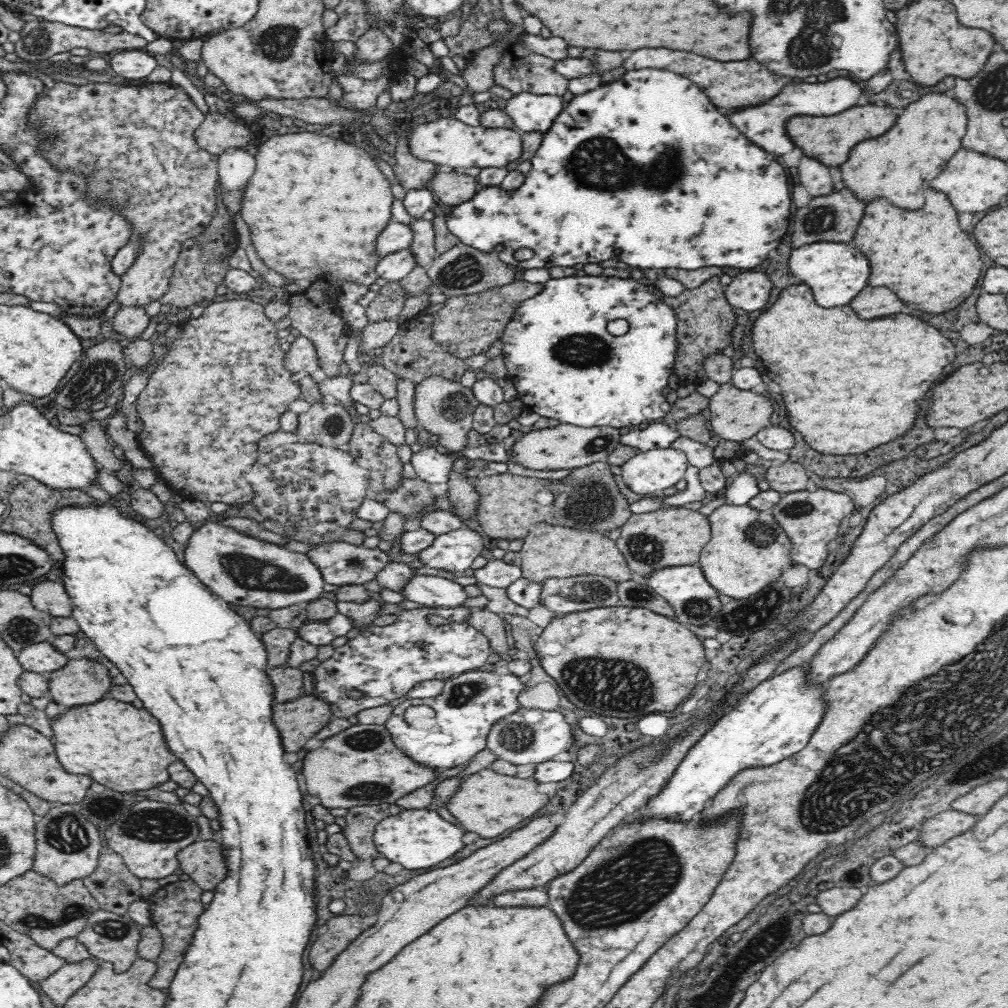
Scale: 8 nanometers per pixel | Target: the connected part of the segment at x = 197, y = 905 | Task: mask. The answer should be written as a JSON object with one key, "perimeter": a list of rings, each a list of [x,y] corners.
{"perimeter":[[[191,879],[186,882],[176,880],[173,884],[163,886],[154,896],[150,896],[149,908],[151,911],[152,926],[155,927],[162,936],[163,945],[160,954],[154,958],[156,963],[156,974],[152,976],[152,982],[148,982],[148,986],[152,988],[166,988],[170,986],[184,950],[192,943],[195,931],[198,927],[198,918],[206,909],[206,904],[202,904],[201,895],[203,891]]]}

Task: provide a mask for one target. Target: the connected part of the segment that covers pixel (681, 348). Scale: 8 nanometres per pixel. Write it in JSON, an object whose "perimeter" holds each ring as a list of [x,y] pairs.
{"perimeter":[[[712,276],[705,280],[700,286],[693,289],[684,289],[678,296],[662,296],[665,304],[671,306],[677,316],[676,330],[676,362],[673,371],[676,372],[682,384],[697,385],[706,379],[706,373],[702,362],[712,351],[729,351],[730,332],[736,324],[733,306],[722,300],[724,288],[720,286],[720,278]]]}

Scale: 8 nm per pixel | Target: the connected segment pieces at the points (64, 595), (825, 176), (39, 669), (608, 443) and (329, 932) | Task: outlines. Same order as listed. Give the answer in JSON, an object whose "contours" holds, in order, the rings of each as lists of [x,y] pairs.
{"contours":[[[[42,581],[31,587],[30,602],[34,608],[53,616],[71,616],[71,598],[59,581]]],[[[804,155],[800,158],[797,170],[800,183],[813,197],[831,193],[833,182],[830,175],[830,166]]],[[[49,641],[32,644],[16,652],[18,663],[24,671],[49,674],[63,668],[69,655],[56,649]]],[[[561,423],[556,428],[530,431],[512,446],[510,461],[530,471],[558,471],[584,468],[596,463],[605,463],[608,456],[621,446],[618,429],[608,426],[585,428]]],[[[338,914],[327,920],[308,952],[312,967],[323,974],[338,954],[348,948],[367,928],[360,915]]]]}

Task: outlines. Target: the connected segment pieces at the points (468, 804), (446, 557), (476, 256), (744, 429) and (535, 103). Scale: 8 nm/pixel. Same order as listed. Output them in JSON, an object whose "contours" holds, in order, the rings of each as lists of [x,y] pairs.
{"contours":[[[[490,768],[480,770],[460,784],[458,792],[448,802],[448,810],[466,830],[480,834],[482,838],[494,838],[525,824],[550,800],[548,794],[536,792],[538,784],[538,781],[530,780],[530,777],[524,780],[496,774]]],[[[464,526],[463,529],[436,536],[432,542],[432,546],[428,546],[428,548],[421,550],[413,556],[413,564],[462,575],[465,570],[468,570],[472,566],[474,559],[480,556],[482,548],[484,548],[484,541],[481,535]]],[[[460,241],[450,250],[438,254],[430,266],[426,267],[432,285],[447,297],[476,294],[485,290],[513,282],[516,268],[499,261],[496,252],[485,253],[480,249],[465,245]]],[[[731,383],[719,384],[718,392],[708,400],[713,432],[722,439],[740,442],[746,438],[754,438],[762,429],[770,425],[773,407],[768,398],[761,395],[761,390],[740,390]]],[[[522,93],[514,95],[507,103],[502,103],[519,132],[544,134],[564,108],[561,96],[534,95]]]]}

